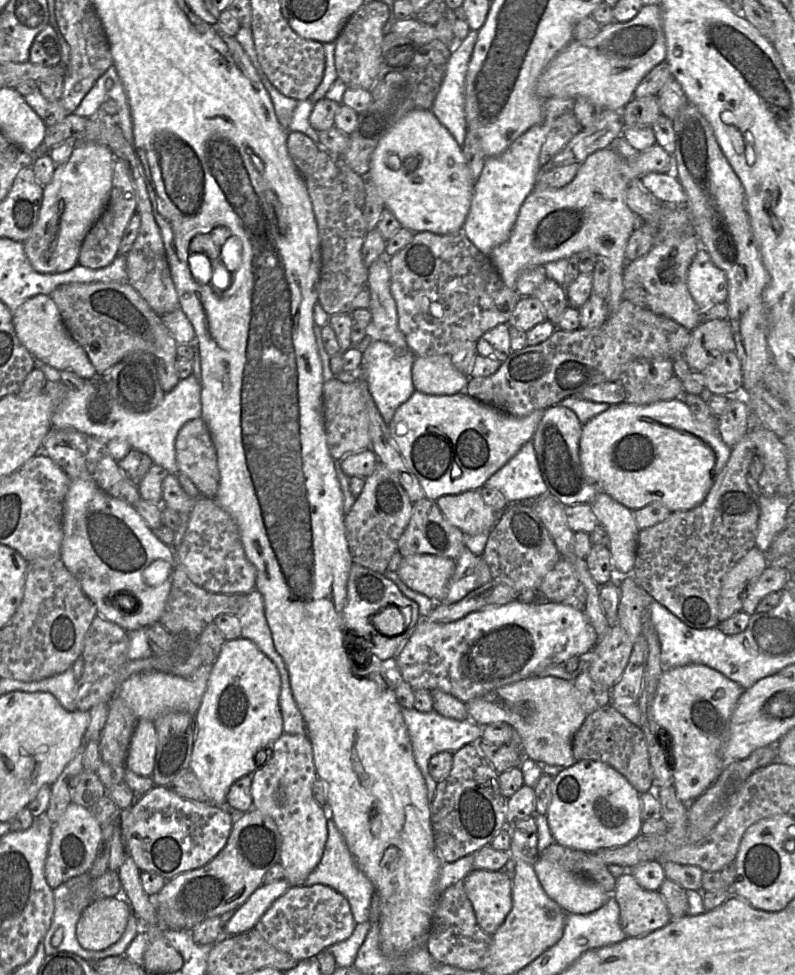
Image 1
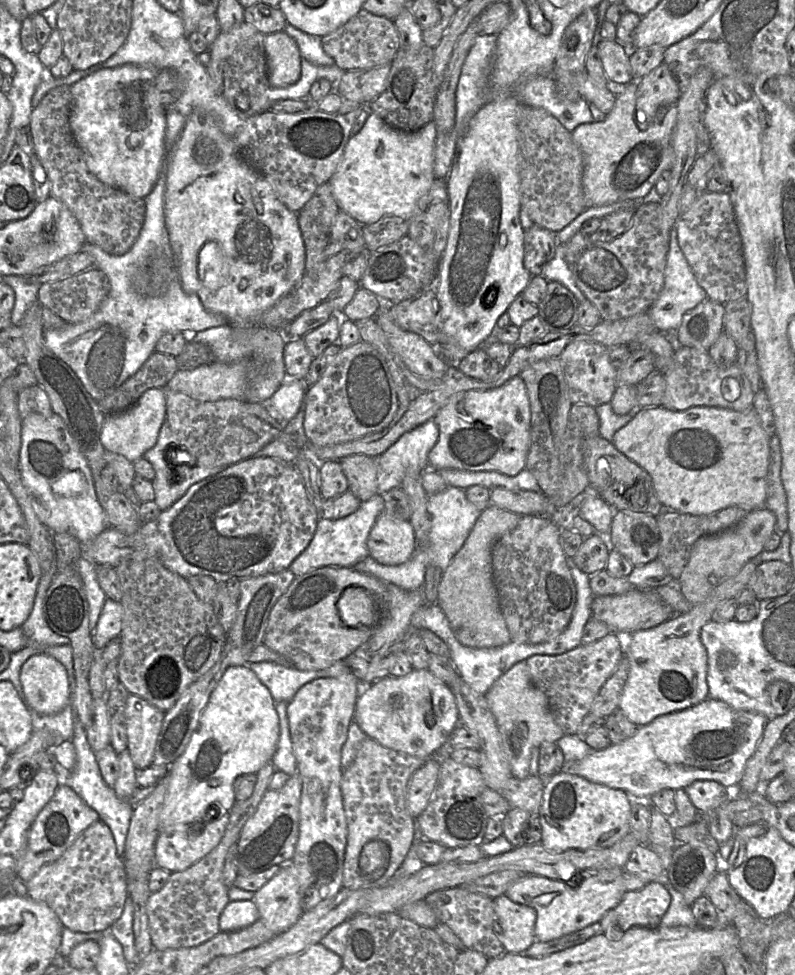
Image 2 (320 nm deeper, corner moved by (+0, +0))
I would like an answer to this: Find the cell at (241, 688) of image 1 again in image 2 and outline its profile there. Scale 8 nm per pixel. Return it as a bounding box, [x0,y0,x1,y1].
[159,665,279,832]

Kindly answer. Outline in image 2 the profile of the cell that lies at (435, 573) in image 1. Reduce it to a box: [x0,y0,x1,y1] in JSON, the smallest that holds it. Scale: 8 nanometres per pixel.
[367,512,417,566]

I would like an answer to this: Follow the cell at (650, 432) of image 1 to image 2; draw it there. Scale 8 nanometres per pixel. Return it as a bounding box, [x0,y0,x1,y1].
[613,406,770,515]

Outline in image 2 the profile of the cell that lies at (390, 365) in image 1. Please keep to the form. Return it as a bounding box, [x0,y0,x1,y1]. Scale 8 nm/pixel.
[378,419,439,496]

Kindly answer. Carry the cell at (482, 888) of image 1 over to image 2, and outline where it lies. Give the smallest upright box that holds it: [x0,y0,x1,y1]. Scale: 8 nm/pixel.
[494,895,536,954]

